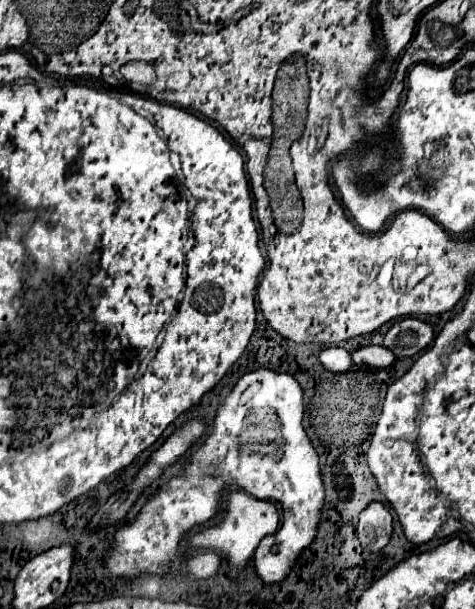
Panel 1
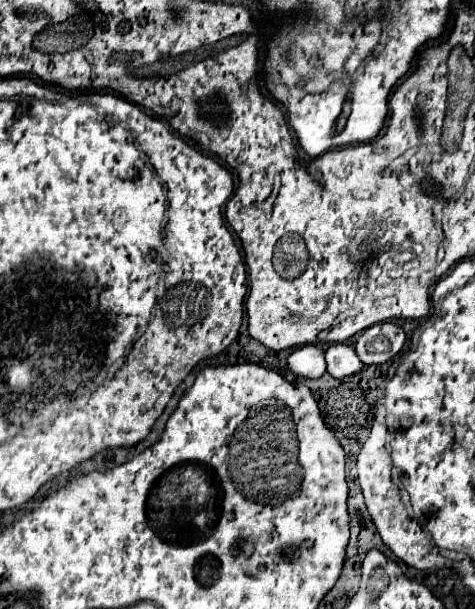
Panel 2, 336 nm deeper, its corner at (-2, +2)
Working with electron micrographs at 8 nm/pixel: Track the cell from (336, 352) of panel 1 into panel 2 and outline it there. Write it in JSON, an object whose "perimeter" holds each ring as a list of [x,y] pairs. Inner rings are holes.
{"perimeter":[[[302,346],[288,356],[288,366],[294,374],[304,378],[320,378],[326,372],[324,348],[320,346]]]}

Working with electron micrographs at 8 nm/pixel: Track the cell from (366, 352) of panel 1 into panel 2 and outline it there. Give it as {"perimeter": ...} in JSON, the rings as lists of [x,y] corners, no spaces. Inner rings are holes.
{"perimeter":[[[332,344],[326,350],[326,362],[328,362],[328,372],[334,378],[344,378],[364,368],[362,360],[356,358],[356,350],[348,344]]]}

